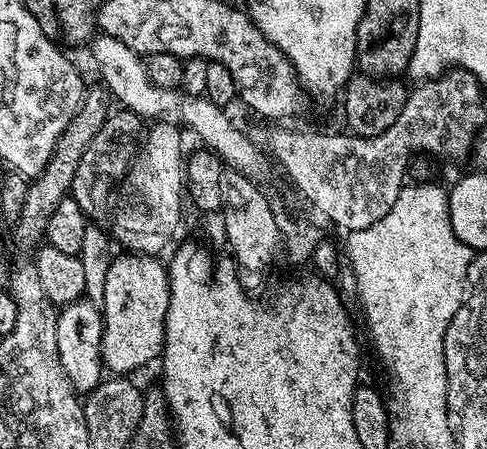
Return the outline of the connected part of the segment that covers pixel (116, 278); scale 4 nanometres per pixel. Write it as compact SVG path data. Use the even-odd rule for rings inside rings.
M122 253L111 260L100 306L103 317L100 349L103 366L113 374L128 375L161 356L170 281L165 264L159 261L155 256L139 253Z

